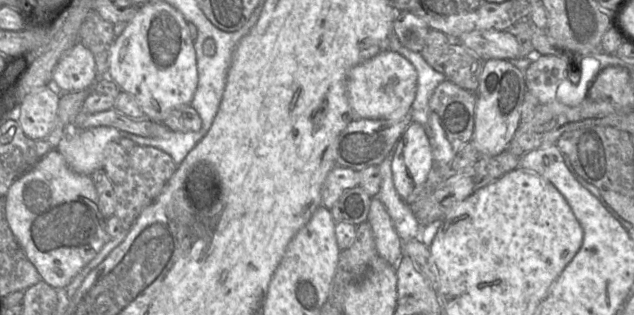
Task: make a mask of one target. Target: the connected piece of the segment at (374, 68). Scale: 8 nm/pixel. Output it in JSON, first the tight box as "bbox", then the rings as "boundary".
{"bbox":[347,50,417,119],"boundary":[[[386,50],[355,66],[348,75],[347,96],[355,119],[401,119],[408,115],[417,89],[417,71],[402,55]]]}

